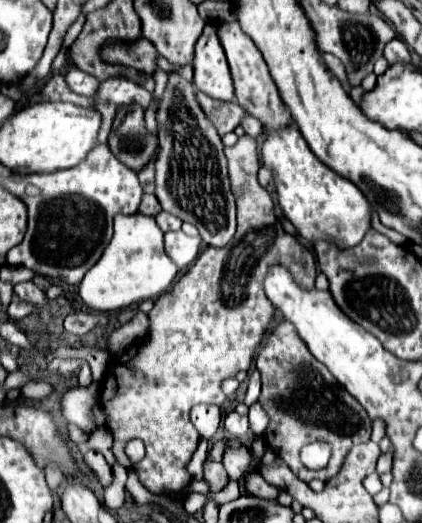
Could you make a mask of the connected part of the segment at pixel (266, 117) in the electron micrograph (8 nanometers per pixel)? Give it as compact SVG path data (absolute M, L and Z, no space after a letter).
M238 21L220 23L218 25L218 39L220 39L220 43L222 43L224 51L226 51L226 59L228 59L228 65L230 65L232 79L234 79L236 103L240 103L250 115L260 119L266 129L286 127L292 121L292 117L290 117L290 113L286 111L286 107L284 107L284 103L280 99L278 87L276 87L274 79L270 77L268 65L266 65L262 53L258 51L256 43L250 37L246 37L246 33L242 31Z

